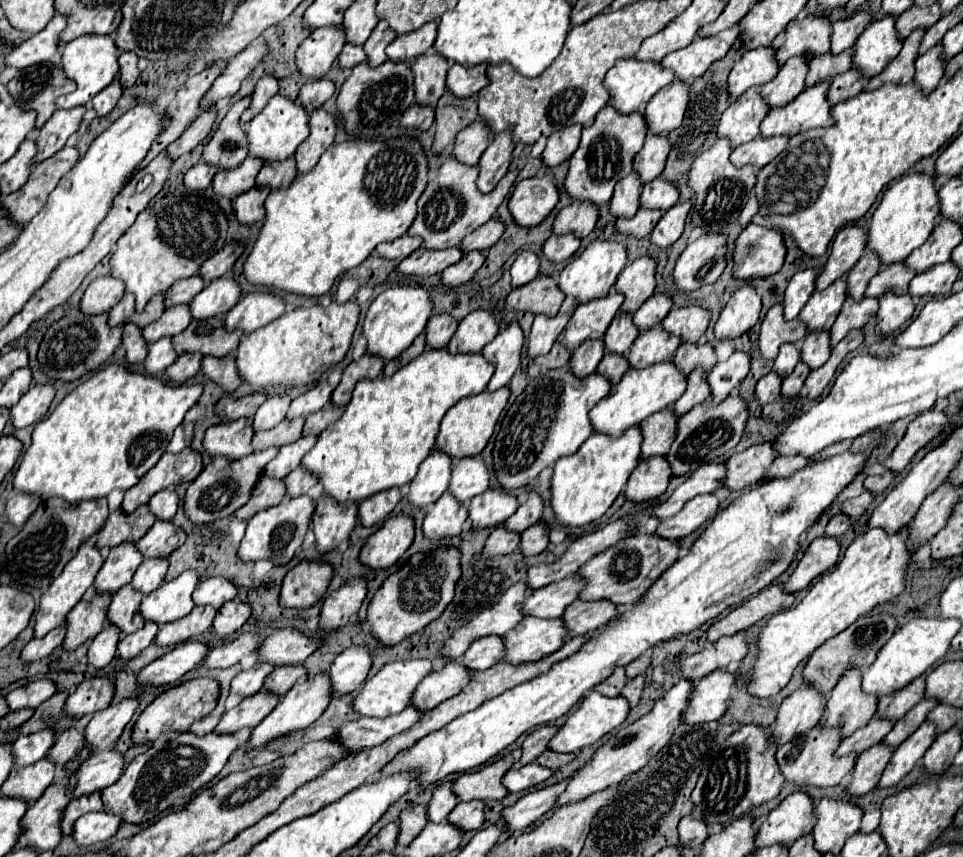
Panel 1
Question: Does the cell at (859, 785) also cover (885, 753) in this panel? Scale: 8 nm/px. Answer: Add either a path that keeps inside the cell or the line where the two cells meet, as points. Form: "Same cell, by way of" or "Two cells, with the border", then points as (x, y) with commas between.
Same cell, by way of (860, 769)

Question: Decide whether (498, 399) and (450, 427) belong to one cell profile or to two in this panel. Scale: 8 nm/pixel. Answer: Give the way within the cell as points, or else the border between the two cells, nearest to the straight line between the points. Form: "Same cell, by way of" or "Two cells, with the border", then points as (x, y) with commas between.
Same cell, by way of (475, 416)

